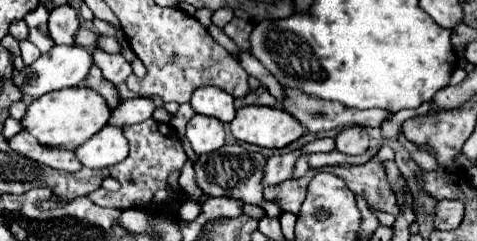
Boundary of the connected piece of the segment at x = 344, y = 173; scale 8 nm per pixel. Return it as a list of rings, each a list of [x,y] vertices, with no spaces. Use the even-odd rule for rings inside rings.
[[[369,161],[365,165],[333,165],[325,167],[323,171],[329,171],[345,181],[345,185],[355,193],[363,195],[367,199],[369,209],[383,211],[391,215],[399,215],[401,207],[397,205],[395,193],[387,181],[385,165],[381,161]]]

